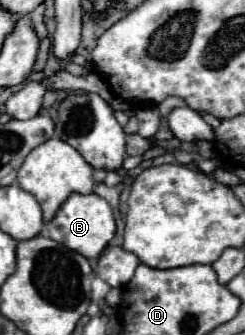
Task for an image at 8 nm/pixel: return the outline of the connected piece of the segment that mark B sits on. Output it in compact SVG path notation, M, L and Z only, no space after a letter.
M71 194L47 224L47 236L65 244L65 248L81 252L85 258L97 258L115 236L115 218L111 206L97 194Z

